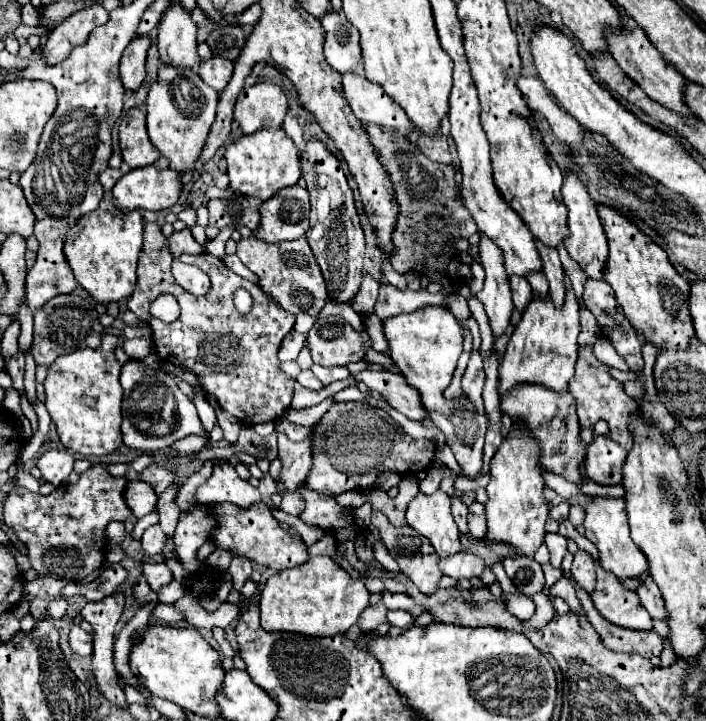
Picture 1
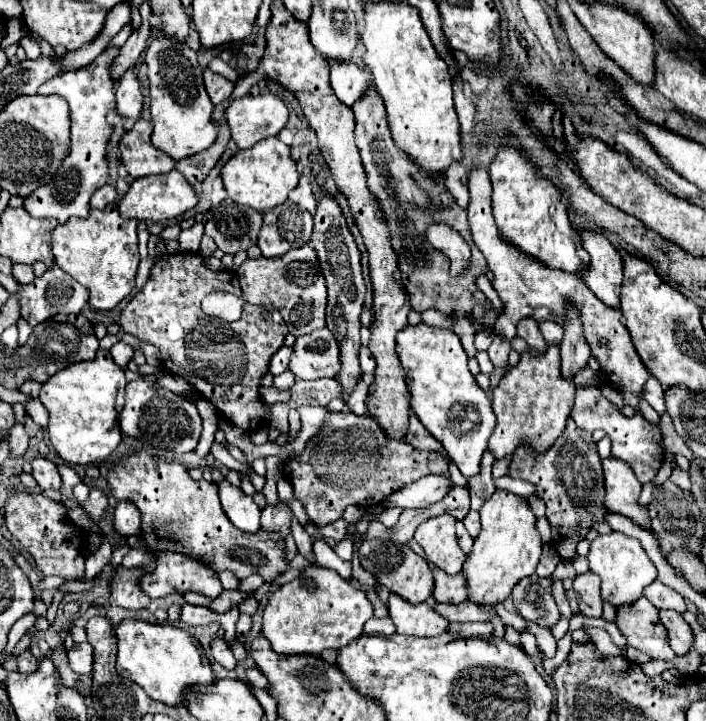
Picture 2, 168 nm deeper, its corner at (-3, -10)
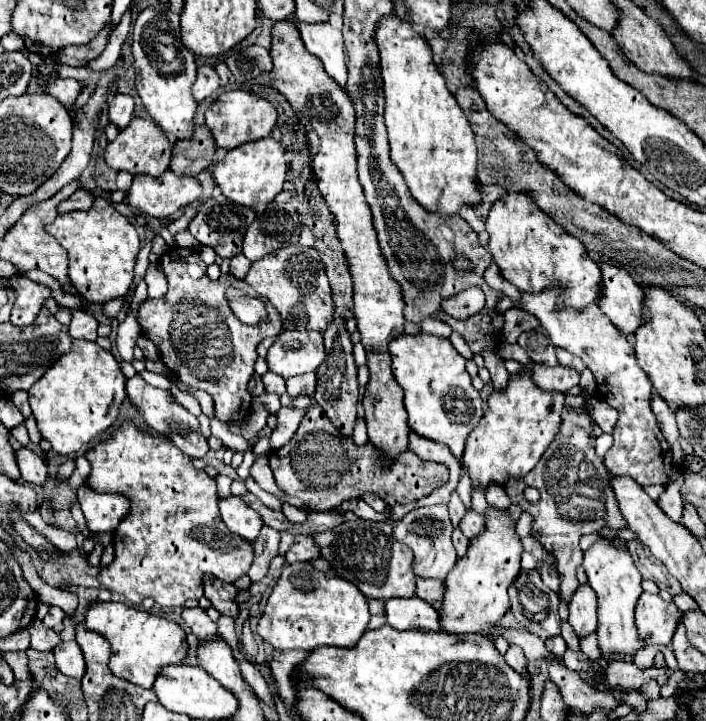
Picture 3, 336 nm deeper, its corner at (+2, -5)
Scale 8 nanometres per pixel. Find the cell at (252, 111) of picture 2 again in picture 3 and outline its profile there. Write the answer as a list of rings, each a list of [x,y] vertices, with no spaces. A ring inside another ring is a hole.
[[[230,90],[230,92],[220,94],[218,100],[214,100],[210,104],[210,108],[206,110],[206,124],[212,130],[216,146],[224,148],[224,150],[236,148],[250,140],[262,140],[262,138],[270,136],[276,120],[278,120],[276,108],[270,102],[266,102],[264,98],[258,98],[250,92],[244,92],[244,90]]]

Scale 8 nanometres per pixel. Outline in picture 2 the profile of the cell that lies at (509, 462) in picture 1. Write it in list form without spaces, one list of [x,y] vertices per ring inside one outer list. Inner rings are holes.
[[[499,489],[483,503],[479,513],[481,533],[475,539],[473,551],[465,561],[463,573],[467,577],[469,601],[475,605],[479,603],[493,607],[495,603],[501,603],[505,597],[511,595],[511,589],[519,583],[519,579],[535,573],[543,545],[541,535],[535,527],[537,517],[523,497]]]

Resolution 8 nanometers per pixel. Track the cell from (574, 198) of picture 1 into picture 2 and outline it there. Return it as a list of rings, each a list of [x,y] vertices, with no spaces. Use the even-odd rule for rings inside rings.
[[[581,229],[579,235],[583,249],[591,255],[591,261],[583,271],[581,279],[603,303],[619,309],[619,289],[623,281],[621,255],[603,233]]]

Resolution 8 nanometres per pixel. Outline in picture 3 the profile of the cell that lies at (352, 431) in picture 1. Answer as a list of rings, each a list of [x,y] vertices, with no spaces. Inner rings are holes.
[[[312,404],[306,410],[294,438],[270,454],[270,468],[276,486],[282,492],[300,498],[310,510],[318,512],[330,510],[344,500],[360,498],[366,492],[378,494],[388,504],[388,508],[394,504],[410,504],[448,482],[446,466],[436,462],[422,462],[410,450],[406,450],[388,468],[382,466],[378,458],[380,454],[374,446],[366,444],[358,448],[352,438],[340,436],[322,408],[318,404]]]

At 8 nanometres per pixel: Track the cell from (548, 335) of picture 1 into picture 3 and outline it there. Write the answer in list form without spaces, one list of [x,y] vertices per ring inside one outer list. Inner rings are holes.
[[[528,368],[522,376],[512,376],[504,392],[492,392],[488,398],[488,408],[478,426],[470,432],[462,454],[462,466],[468,470],[472,486],[488,488],[492,482],[506,486],[510,478],[524,478],[524,474],[538,464],[558,434],[562,410],[564,394],[546,392],[534,386]]]

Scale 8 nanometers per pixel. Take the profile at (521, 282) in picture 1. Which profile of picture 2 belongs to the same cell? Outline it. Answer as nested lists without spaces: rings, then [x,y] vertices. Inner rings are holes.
[[[521,319],[517,323],[517,335],[523,337],[529,343],[529,347],[533,347],[533,349],[545,351],[545,347],[547,347],[547,343],[539,331],[539,323],[535,319]]]

